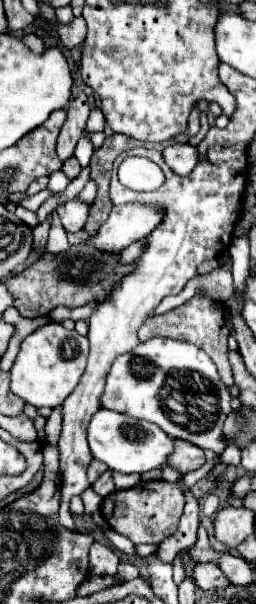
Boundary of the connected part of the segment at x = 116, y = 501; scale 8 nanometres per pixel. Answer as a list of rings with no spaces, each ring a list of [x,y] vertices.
[[[149,481],[149,483],[139,483],[125,491],[113,491],[111,495],[105,497],[101,513],[113,531],[129,537],[135,545],[137,543],[159,545],[177,531],[179,519],[183,515],[183,505],[185,505],[183,493],[175,483]]]

